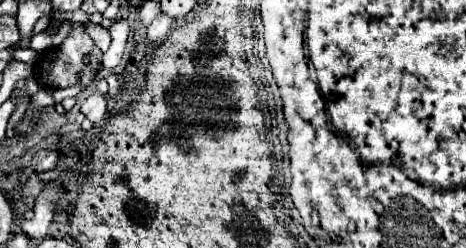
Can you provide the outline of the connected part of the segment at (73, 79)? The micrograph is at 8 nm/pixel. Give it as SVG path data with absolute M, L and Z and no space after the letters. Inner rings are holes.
M74 22L74 28L72 28L65 41L62 42L58 52L49 52L39 61L36 65L36 76L44 86L48 84L48 86L54 86L54 88L68 88L68 86L88 88L92 84L92 80L96 78L96 72L102 64L102 52L94 46L94 42L87 34L86 28L78 22ZM86 56L88 56L88 62L84 62Z

